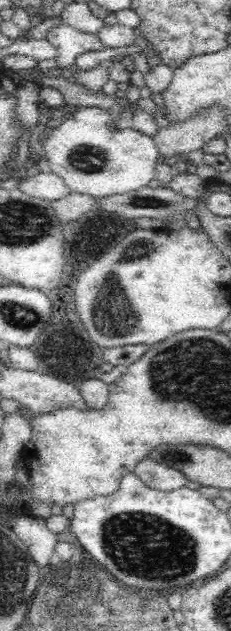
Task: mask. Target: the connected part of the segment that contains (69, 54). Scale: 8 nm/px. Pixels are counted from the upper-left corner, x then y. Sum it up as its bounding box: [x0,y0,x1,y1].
[44,23,106,80]

